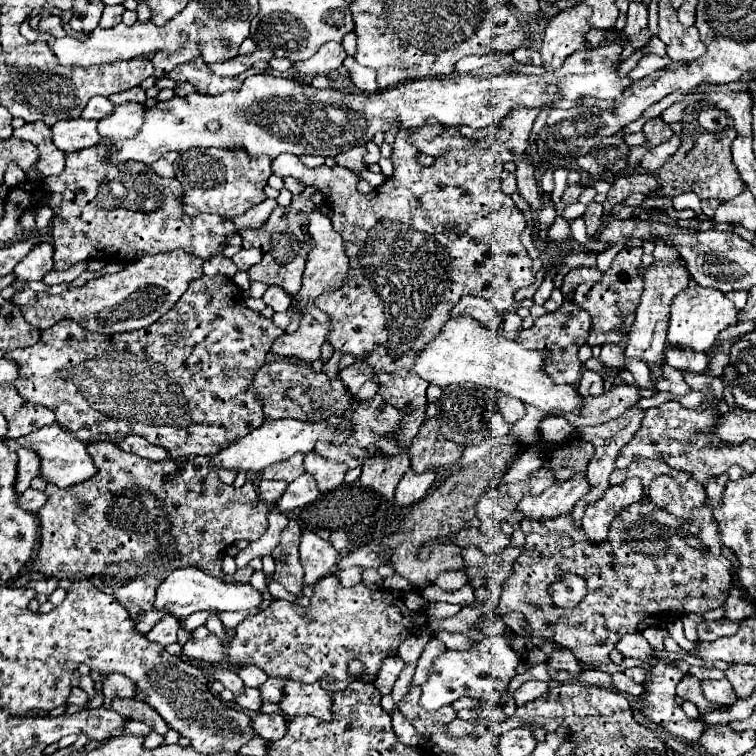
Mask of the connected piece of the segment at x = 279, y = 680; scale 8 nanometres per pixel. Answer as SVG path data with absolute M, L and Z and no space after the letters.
M270 677L270 679L260 687L264 701L280 703L280 699L284 697L284 683L286 683L284 677Z

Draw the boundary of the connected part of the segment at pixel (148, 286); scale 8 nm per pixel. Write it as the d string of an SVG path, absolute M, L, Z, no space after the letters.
M176 249L164 255L144 255L128 263L118 273L108 273L88 281L84 287L64 291L62 295L36 293L36 303L20 307L22 317L36 329L44 331L62 319L74 319L82 327L98 333L122 333L152 325L164 315L178 297L188 289L188 283L202 277L202 261Z

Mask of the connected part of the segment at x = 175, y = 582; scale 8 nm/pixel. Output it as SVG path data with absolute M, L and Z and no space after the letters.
M180 567L170 571L170 575L158 585L156 589L156 601L154 607L158 611L166 611L170 615L174 615L176 619L184 619L190 613L196 611L208 611L208 609L216 609L216 611L250 611L254 607L258 607L262 603L262 593L258 593L252 585L230 585L224 583L216 577L206 575L202 569L198 567Z

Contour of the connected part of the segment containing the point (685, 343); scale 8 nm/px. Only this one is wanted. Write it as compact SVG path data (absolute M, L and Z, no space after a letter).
M700 285L688 287L680 291L672 305L670 305L670 321L666 331L666 343L680 349L694 349L694 351L708 351L714 345L714 339L722 329L728 325L738 323L736 319L738 311L734 309L734 303L726 299L726 295L718 289L704 289Z

